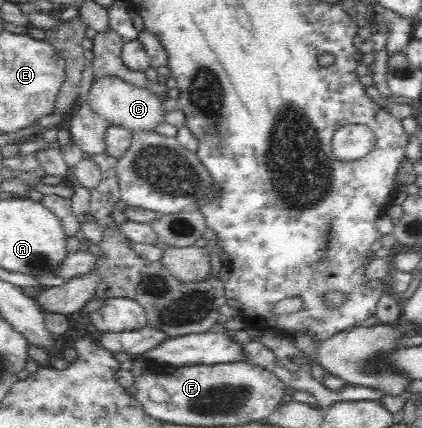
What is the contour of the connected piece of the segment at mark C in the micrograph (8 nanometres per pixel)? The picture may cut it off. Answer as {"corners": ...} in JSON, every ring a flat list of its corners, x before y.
{"corners":[[110,75,93,80,87,102,96,111,96,114,102,115,110,125,125,128,130,133,138,132,138,130,154,131,156,126,160,126,164,122,164,116,167,113,164,111,164,100,150,89,138,88,128,84,122,78]]}

